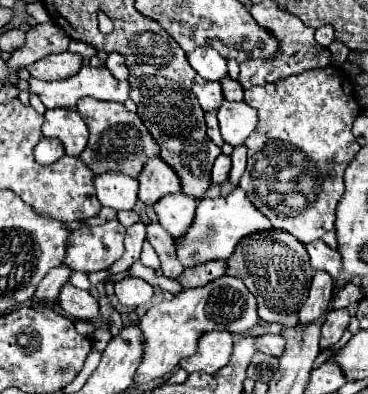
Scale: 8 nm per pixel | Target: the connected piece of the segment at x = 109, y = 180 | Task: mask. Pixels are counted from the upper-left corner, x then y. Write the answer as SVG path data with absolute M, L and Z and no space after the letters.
M105 172L93 178L95 196L113 210L133 210L137 202L137 180L123 172Z

